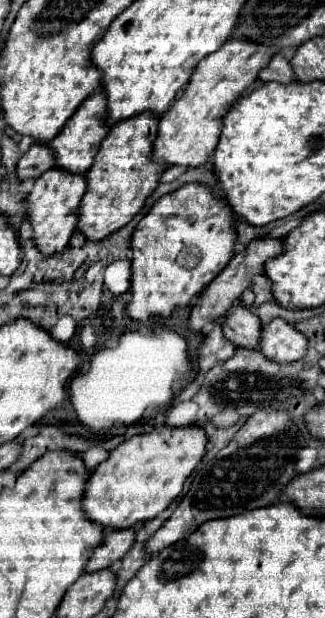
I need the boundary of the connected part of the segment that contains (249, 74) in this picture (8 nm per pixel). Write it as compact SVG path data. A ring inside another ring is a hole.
M228 41L218 51L204 57L188 81L188 87L180 99L158 121L154 139L154 161L164 167L182 165L194 169L204 165L216 149L220 137L220 123L230 103L234 103L258 77L258 71L268 65L276 49L262 49L262 45L250 45L250 41Z

